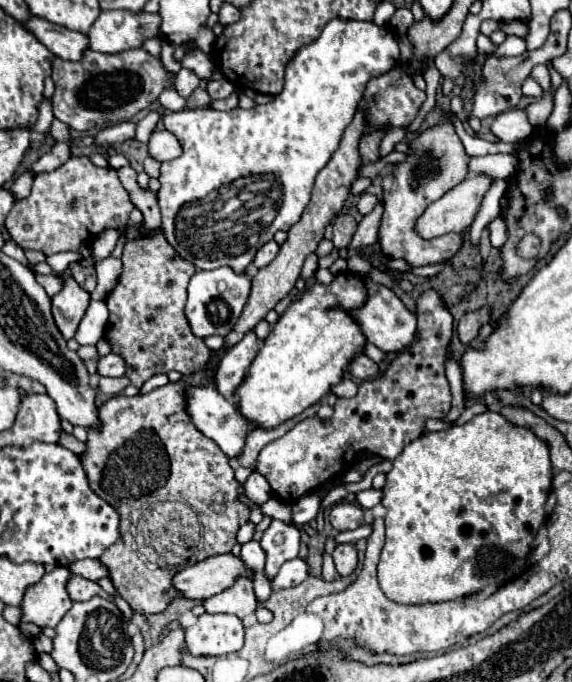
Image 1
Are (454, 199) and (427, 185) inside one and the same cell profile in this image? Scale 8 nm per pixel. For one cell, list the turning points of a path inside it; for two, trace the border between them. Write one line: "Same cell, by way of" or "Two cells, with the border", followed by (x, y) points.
Two cells, with the border (422, 214), (431, 205), (431, 202), (440, 199), (442, 195), (448, 193), (450, 189), (462, 183), (469, 176)

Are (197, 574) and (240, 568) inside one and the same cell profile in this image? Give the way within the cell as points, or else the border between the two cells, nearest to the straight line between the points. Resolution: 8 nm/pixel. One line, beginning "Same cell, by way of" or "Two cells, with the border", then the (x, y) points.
Same cell, by way of (218, 574)

